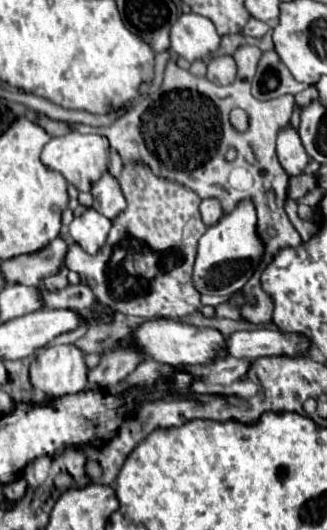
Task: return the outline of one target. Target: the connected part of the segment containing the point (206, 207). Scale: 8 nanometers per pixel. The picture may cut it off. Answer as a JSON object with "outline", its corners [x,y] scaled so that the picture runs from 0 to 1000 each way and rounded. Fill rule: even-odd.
{"outline":[[[636,374],[636,377],[618,377],[612,385],[612,404],[618,404],[618,419],[630,426],[654,426],[673,411],[679,411],[679,389],[661,374]]]}

